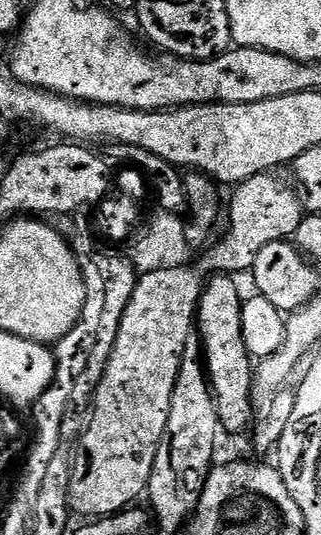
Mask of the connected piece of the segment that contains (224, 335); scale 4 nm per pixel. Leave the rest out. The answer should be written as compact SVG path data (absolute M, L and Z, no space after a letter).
M213 275L206 280L201 299L197 302L195 329L201 338L205 371L209 374L209 387L213 391L213 402L217 408L217 420L220 428L229 433L237 433L240 429L248 430L254 420L253 389L255 390L255 365L251 360L241 334L241 303L242 294L237 294L237 285L232 276Z

